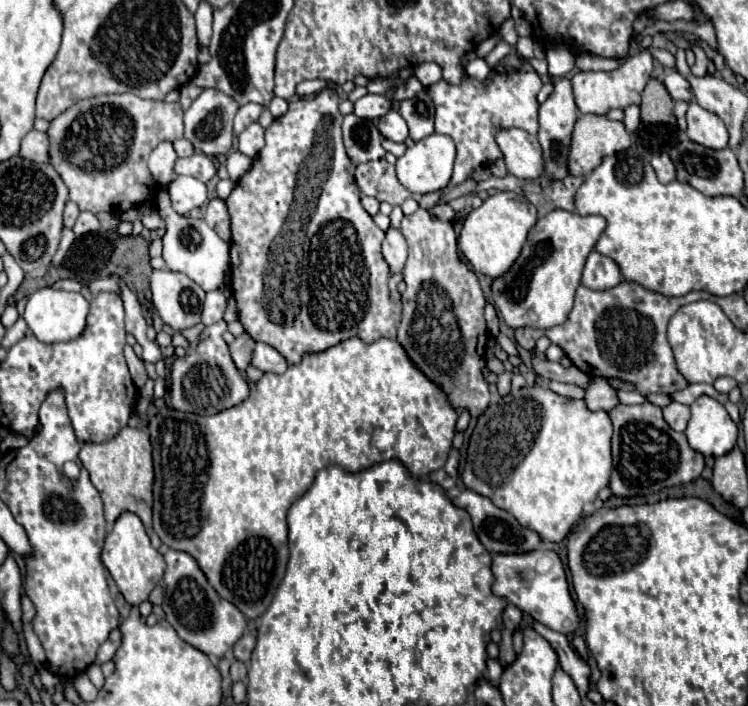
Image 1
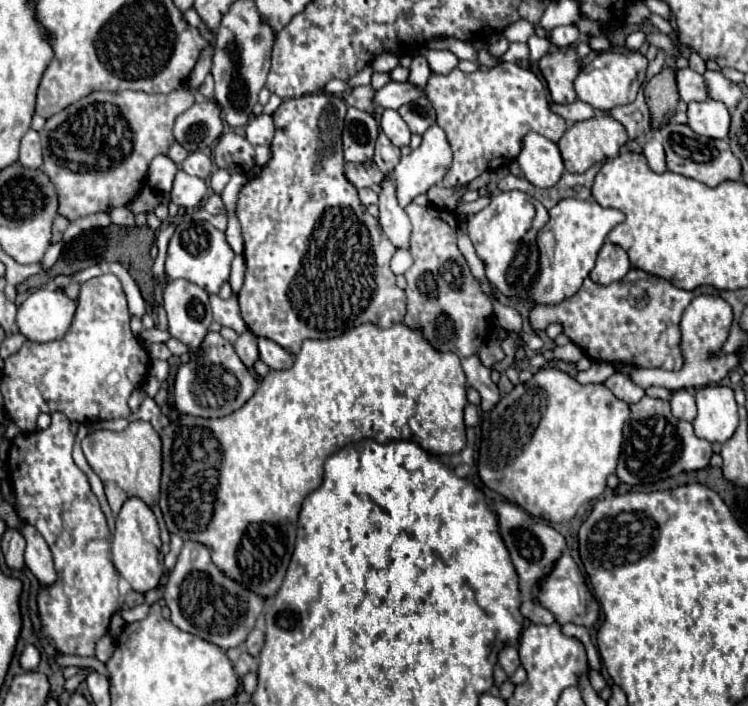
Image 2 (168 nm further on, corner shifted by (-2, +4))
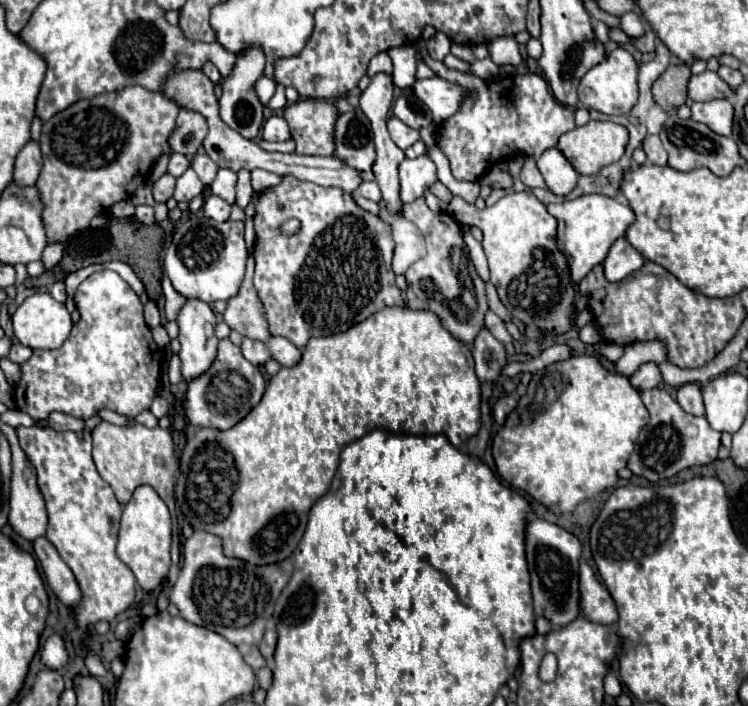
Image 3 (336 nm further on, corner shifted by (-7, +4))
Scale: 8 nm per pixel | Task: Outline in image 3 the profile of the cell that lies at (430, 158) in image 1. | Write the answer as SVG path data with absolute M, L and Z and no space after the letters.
M427 153L415 159L403 159L399 165L399 179L401 201L411 203L421 197L431 187L431 183L437 181L437 167Z

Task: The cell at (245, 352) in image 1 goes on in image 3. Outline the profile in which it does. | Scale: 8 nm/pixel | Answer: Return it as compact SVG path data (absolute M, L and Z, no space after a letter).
M243 337L241 353L253 365L265 365L265 361L271 359L271 353L269 353L269 349L263 341L253 341L253 339L247 339L247 337Z

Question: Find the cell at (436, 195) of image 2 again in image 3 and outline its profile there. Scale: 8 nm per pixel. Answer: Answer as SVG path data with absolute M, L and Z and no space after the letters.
M435 181L431 187L429 187L429 191L435 195L435 197L439 197L441 201L445 201L445 203L449 203L451 199L453 199L453 195L451 195L451 191L443 185L443 183L439 183L439 181Z

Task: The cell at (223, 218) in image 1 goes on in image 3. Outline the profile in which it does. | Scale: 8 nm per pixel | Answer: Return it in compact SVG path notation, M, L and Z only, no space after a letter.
M211 195L205 205L203 205L203 211L207 217L215 219L215 221L227 221L229 219L229 213L231 213L231 205L227 201L223 201L221 197L217 195Z

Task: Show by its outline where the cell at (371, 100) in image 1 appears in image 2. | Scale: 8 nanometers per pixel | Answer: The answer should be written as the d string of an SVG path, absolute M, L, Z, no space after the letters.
M390 81L388 85L384 85L382 89L376 91L374 103L384 107L384 109L398 109L398 107L402 107L406 103L416 101L420 95L422 95L422 89L408 83L408 81L404 81L404 83Z

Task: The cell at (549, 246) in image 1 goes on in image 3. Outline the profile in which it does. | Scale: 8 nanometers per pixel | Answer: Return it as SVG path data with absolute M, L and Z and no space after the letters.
M581 195L573 201L563 201L559 205L547 205L549 213L565 223L565 229L559 231L557 235L557 247L563 251L569 271L571 271L571 281L579 283L595 265L603 263L609 247L625 235L625 229L635 221L635 215L629 205L605 197L605 195Z

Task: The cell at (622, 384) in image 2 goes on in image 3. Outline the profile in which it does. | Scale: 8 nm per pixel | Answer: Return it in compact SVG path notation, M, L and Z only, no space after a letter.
M643 363L635 375L629 377L631 385L637 389L637 391L647 391L647 389L653 389L657 387L657 383L661 381L661 373L657 369L655 363Z

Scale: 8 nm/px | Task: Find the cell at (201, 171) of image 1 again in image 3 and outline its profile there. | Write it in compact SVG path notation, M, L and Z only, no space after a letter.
M197 153L195 157L193 157L193 161L191 161L191 169L199 175L199 179L205 183L205 185L211 185L211 181L215 179L215 173L217 173L217 165L215 165L215 161L209 157L209 155L205 155L205 153Z

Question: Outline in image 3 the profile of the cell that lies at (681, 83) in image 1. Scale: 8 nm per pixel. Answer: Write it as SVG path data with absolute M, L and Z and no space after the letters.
M703 71L689 79L689 97L693 101L711 101L711 99L731 99L731 87L713 71Z

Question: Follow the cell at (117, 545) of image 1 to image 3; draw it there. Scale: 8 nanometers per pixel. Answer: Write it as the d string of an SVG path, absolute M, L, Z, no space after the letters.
M141 485L141 487L135 489L131 501L123 509L119 543L117 543L117 557L133 571L137 583L145 591L153 591L167 577L167 571L169 571L169 565L171 565L169 547L171 547L169 509L161 501L161 497L155 493L153 487Z

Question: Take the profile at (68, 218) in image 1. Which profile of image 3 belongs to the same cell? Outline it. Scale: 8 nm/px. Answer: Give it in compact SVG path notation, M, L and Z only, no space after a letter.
M55 241L55 243L49 243L43 251L43 265L45 269L53 269L59 261L61 261L61 255L63 255L63 243L61 241Z

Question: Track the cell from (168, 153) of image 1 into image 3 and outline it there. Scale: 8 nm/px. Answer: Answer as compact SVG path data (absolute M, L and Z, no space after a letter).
M165 173L161 175L155 185L153 185L153 197L157 203L167 203L167 199L173 197L173 191L175 191L175 177L171 173Z

